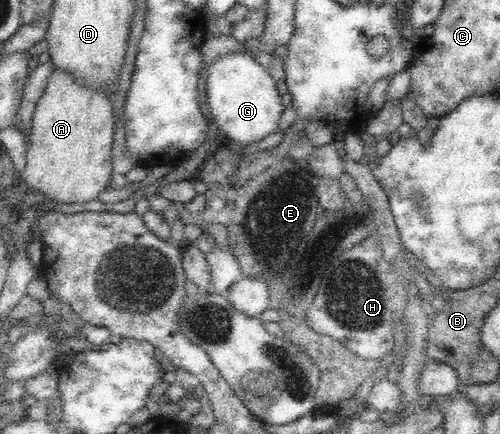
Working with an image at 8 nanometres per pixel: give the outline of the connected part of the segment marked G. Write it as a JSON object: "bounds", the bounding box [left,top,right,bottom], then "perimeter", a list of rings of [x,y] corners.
{"bounds":[206,52,287,147],"perimeter":[[[233,52],[233,54],[225,54],[223,58],[219,58],[209,70],[206,91],[207,103],[211,112],[210,118],[231,142],[249,147],[262,142],[271,132],[277,132],[287,101],[279,94],[277,84],[266,67],[247,55],[247,52],[243,52],[243,54]]]}

